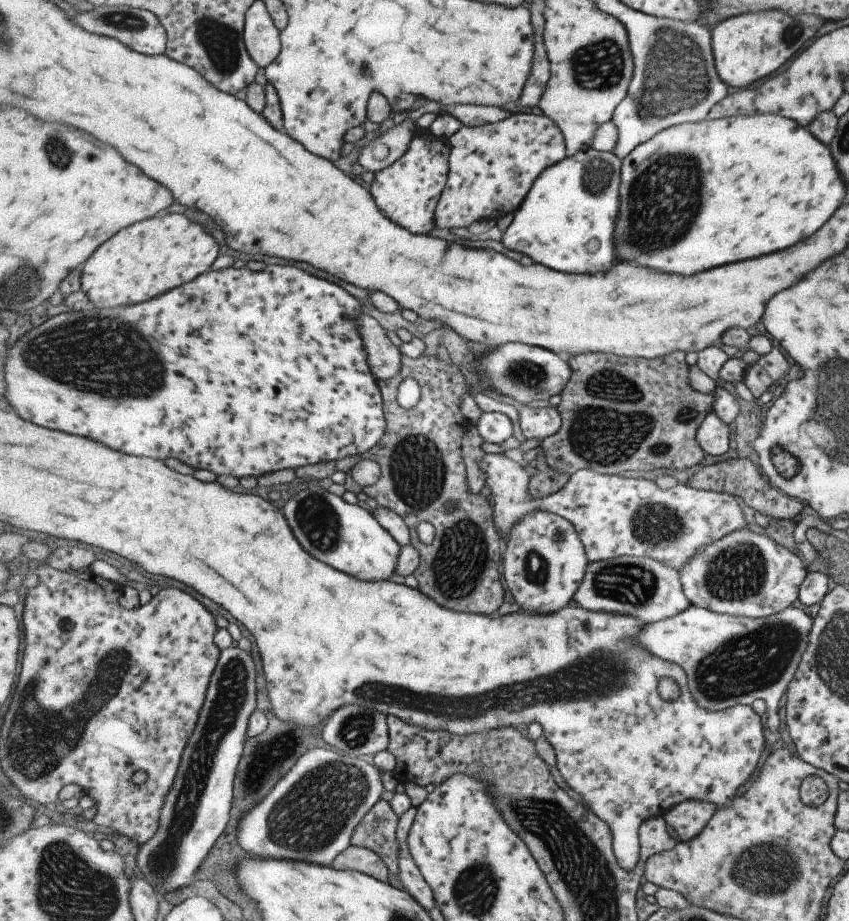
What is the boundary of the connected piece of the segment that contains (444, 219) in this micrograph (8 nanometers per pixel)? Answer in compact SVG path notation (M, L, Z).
M515 113L496 123L478 127L464 126L450 136L447 143L450 147L450 175L448 186L436 208L436 225L439 228L467 227L477 220L498 220L507 213L515 213L544 170L568 157L564 132L547 115Z

